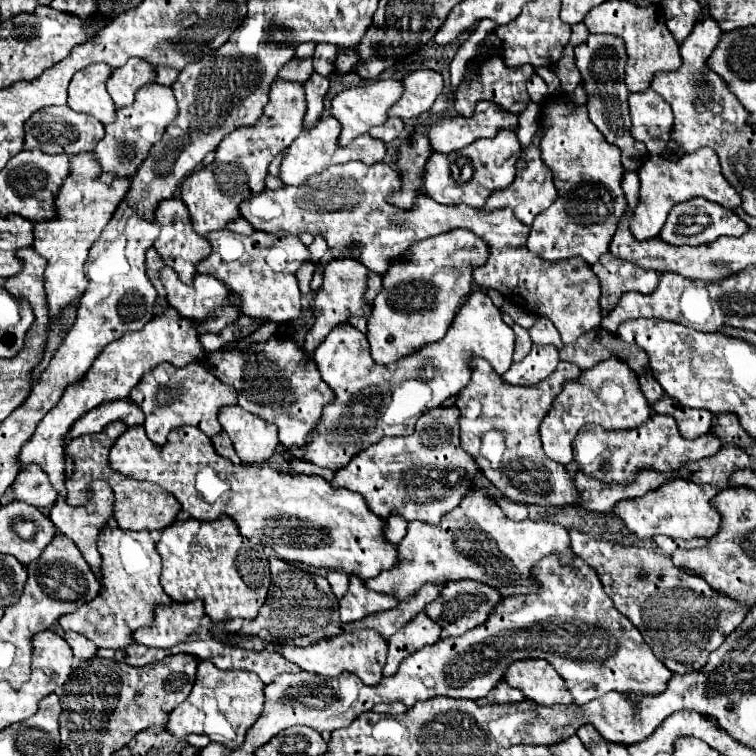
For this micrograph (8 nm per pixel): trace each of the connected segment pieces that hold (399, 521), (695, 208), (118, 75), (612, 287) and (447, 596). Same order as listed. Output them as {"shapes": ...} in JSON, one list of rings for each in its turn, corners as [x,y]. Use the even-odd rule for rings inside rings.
{"shapes":[[[[392,514],[392,516],[386,518],[386,522],[384,522],[384,536],[386,536],[390,542],[398,544],[398,542],[402,542],[402,538],[404,538],[404,534],[406,534],[406,526],[408,526],[408,522],[406,522],[402,516]]],[[[692,198],[670,210],[660,236],[668,244],[700,246],[700,244],[714,242],[720,236],[742,236],[746,234],[746,230],[748,230],[748,224],[734,210],[726,210],[724,206],[718,206],[716,202],[708,202],[704,198]]],[[[130,58],[126,66],[116,68],[112,76],[108,78],[108,92],[116,104],[116,108],[130,106],[134,102],[134,94],[156,80],[156,70],[148,64],[142,62],[140,58]]],[[[610,252],[602,254],[602,258],[592,266],[592,270],[602,286],[602,296],[600,296],[602,314],[614,310],[624,292],[634,290],[650,294],[658,288],[660,280],[654,270],[644,270],[632,262],[618,260]]],[[[472,580],[448,582],[440,598],[444,600],[444,612],[438,624],[446,636],[466,634],[470,628],[486,622],[492,608],[502,600],[498,590]]]]}

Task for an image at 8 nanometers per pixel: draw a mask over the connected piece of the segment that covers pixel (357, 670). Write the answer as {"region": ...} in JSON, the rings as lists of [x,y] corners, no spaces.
{"region":[[[354,630],[354,632],[348,632],[348,634],[340,634],[340,636],[334,636],[334,638],[320,640],[312,646],[304,646],[304,648],[284,644],[282,646],[282,656],[286,656],[290,662],[302,666],[302,670],[320,674],[324,678],[334,678],[340,672],[348,670],[348,672],[354,672],[364,684],[374,686],[382,678],[382,668],[386,664],[386,656],[388,656],[388,644],[374,630]]]}

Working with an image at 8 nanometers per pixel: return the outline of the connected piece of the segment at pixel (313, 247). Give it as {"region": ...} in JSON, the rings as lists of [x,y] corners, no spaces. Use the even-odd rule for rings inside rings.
{"region":[[[318,234],[318,236],[314,238],[314,242],[310,244],[310,254],[312,254],[312,258],[314,258],[314,260],[320,260],[320,258],[326,254],[326,250],[328,250],[326,240]]]}

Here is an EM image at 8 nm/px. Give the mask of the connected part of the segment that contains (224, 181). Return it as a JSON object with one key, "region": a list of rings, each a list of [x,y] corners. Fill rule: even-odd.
{"region":[[[276,80],[270,88],[270,100],[264,106],[264,114],[254,126],[244,126],[230,132],[220,146],[216,148],[216,158],[212,164],[192,172],[182,182],[182,202],[190,212],[190,220],[194,230],[200,236],[208,236],[214,230],[228,228],[228,224],[236,218],[238,206],[244,198],[260,194],[266,188],[268,166],[276,154],[286,150],[294,138],[302,132],[302,118],[306,114],[304,86],[296,82]]]}

